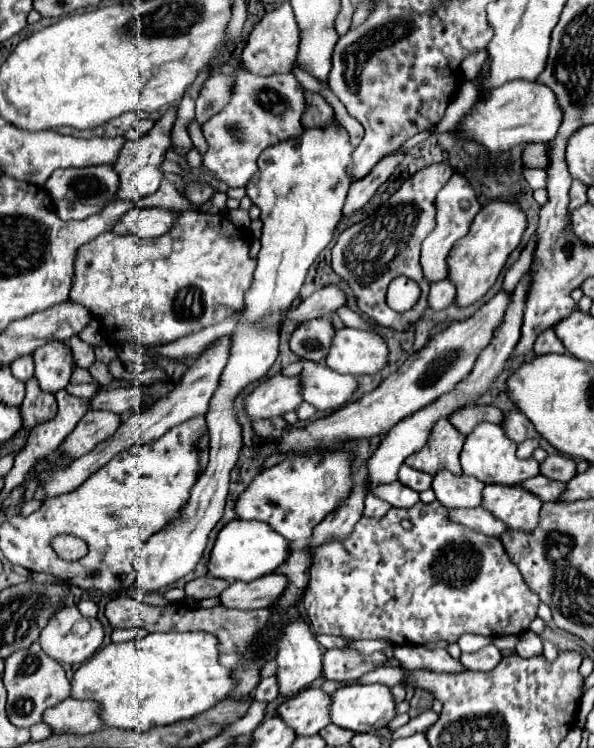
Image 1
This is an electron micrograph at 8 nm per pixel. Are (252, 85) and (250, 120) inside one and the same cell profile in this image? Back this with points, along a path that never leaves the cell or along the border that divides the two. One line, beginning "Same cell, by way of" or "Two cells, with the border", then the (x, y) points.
Same cell, by way of (238, 106)

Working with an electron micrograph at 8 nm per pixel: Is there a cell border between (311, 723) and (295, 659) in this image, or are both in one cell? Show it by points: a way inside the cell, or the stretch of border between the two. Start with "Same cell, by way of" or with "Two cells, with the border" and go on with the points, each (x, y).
Two cells, with the border (285, 699), (292, 698), (293, 696), (296, 696), (300, 691), (303, 691), (310, 685), (314, 685), (317, 683)

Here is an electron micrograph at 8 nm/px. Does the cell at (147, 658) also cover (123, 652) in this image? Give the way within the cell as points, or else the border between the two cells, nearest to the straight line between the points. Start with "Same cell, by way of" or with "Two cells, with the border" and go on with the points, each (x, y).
Same cell, by way of (125, 654)

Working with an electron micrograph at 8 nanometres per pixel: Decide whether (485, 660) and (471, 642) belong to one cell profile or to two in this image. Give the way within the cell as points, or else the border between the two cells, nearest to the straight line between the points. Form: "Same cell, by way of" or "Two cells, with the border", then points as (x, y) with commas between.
Two cells, with the border (462, 653), (473, 653), (479, 651), (482, 647), (489, 646), (489, 644), (492, 643)

